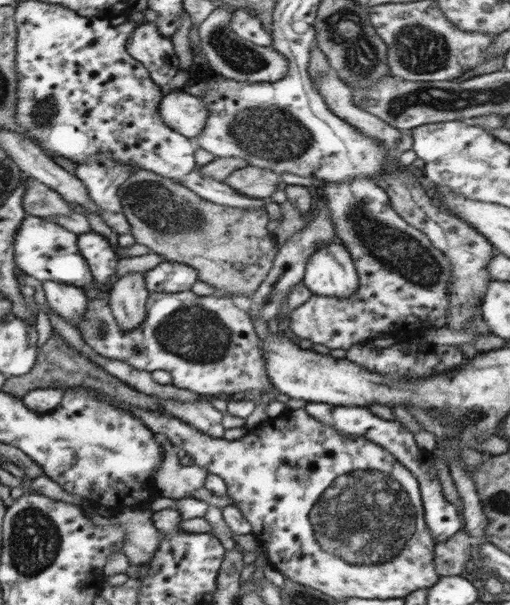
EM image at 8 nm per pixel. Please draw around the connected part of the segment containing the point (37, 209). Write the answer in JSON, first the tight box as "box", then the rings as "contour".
{"box":[22,177,72,218],"contour":[[[28,177],[23,185],[22,208],[27,215],[48,218],[66,216],[72,212],[68,202],[42,181]]]}

